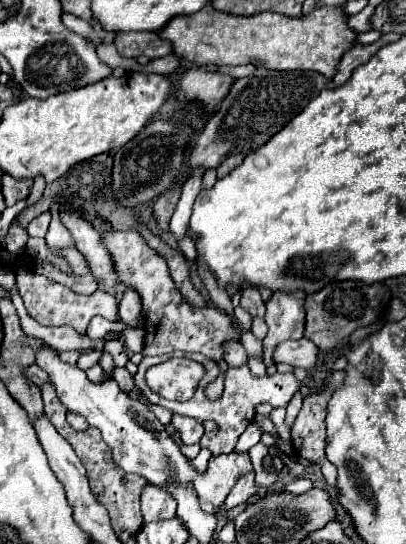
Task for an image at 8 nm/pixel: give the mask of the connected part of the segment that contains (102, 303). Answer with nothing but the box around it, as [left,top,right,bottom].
[16,269,120,335]

